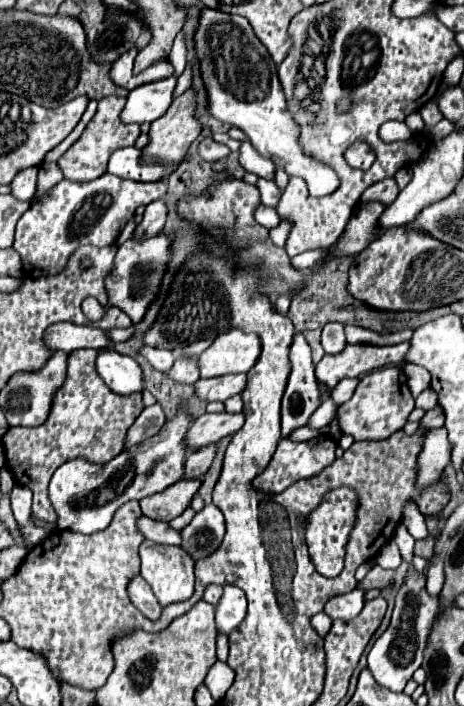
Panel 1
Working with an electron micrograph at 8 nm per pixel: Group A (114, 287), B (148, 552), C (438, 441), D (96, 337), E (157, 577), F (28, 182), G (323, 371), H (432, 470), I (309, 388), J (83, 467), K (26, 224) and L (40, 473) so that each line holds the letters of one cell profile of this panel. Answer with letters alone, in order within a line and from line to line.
A
B E
C H
D
F
G
I
J
K
L

